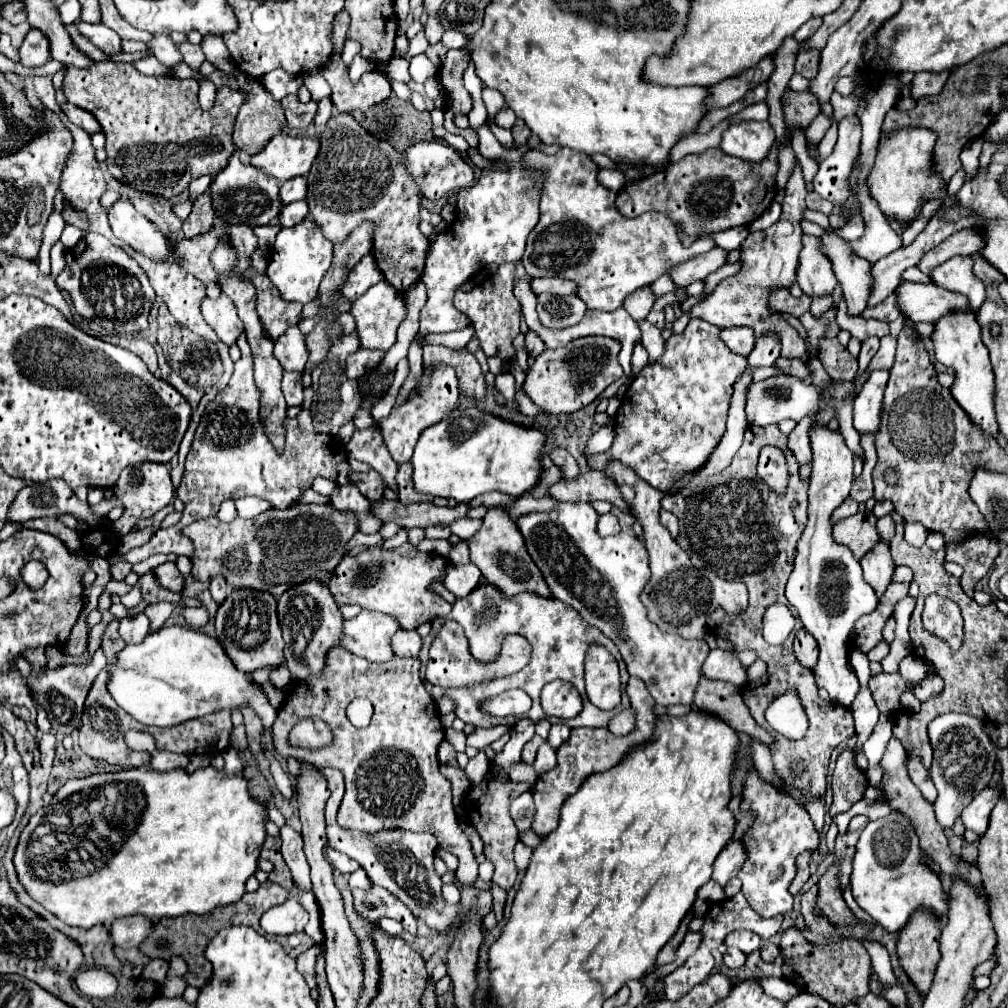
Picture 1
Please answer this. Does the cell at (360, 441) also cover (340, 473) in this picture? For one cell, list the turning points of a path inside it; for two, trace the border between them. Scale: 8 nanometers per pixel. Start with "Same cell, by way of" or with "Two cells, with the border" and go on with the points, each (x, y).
Two cells, with the border (344, 445), (344, 447), (346, 448), (346, 455), (348, 455), (349, 460)

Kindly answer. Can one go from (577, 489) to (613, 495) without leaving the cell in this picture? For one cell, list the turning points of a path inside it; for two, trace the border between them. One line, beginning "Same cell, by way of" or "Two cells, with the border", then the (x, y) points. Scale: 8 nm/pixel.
Same cell, by way of (595, 487)

